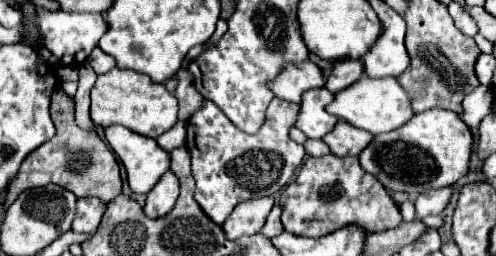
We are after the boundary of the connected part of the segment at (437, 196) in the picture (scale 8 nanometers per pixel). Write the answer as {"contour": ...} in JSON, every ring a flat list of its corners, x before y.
{"contour":[[451,188,431,189,417,196,415,200,415,210,417,210,417,220,429,214,441,214,443,208,447,206,451,198]]}

